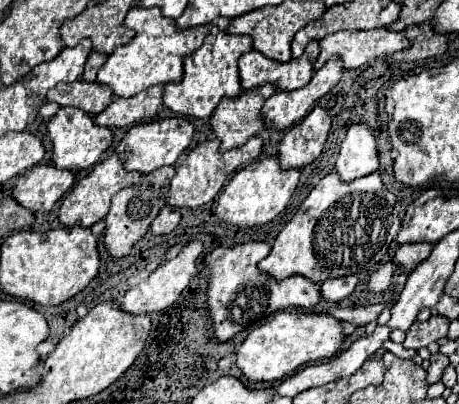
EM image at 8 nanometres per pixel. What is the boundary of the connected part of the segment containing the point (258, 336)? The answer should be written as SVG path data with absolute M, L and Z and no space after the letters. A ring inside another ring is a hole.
M280 311L268 323L254 329L238 349L238 367L252 381L278 381L304 363L332 359L346 341L344 323L328 313Z

